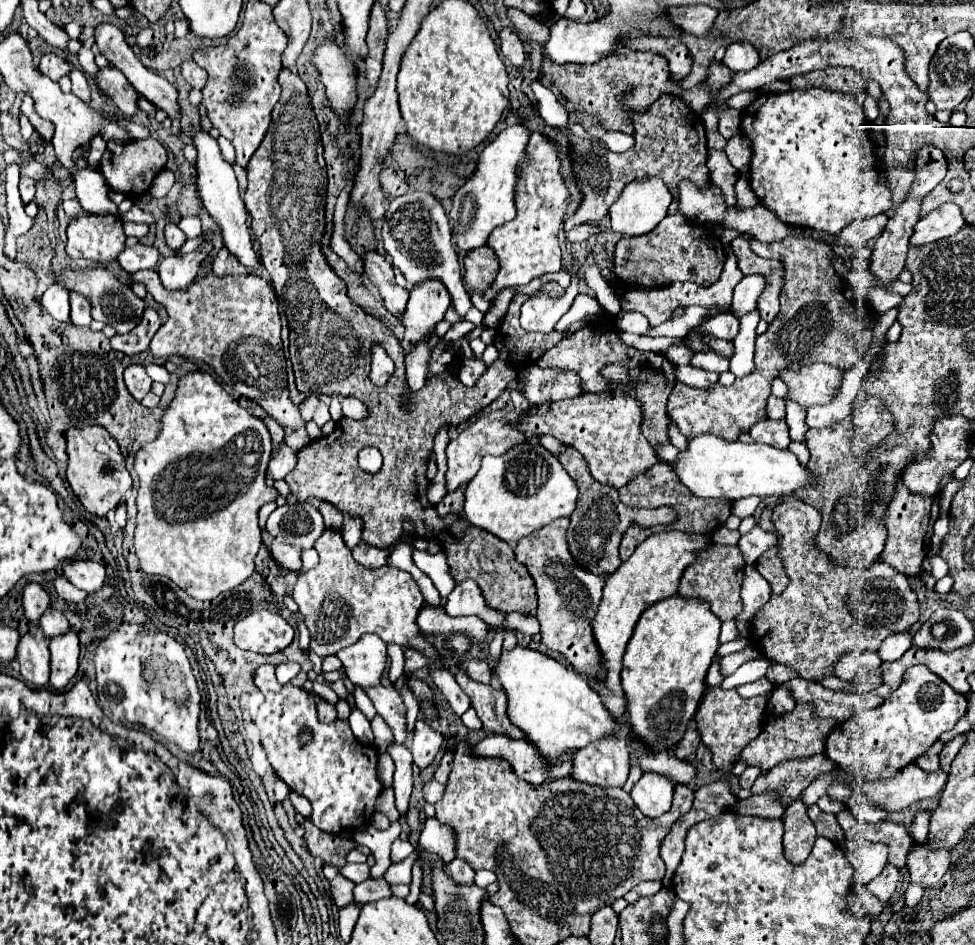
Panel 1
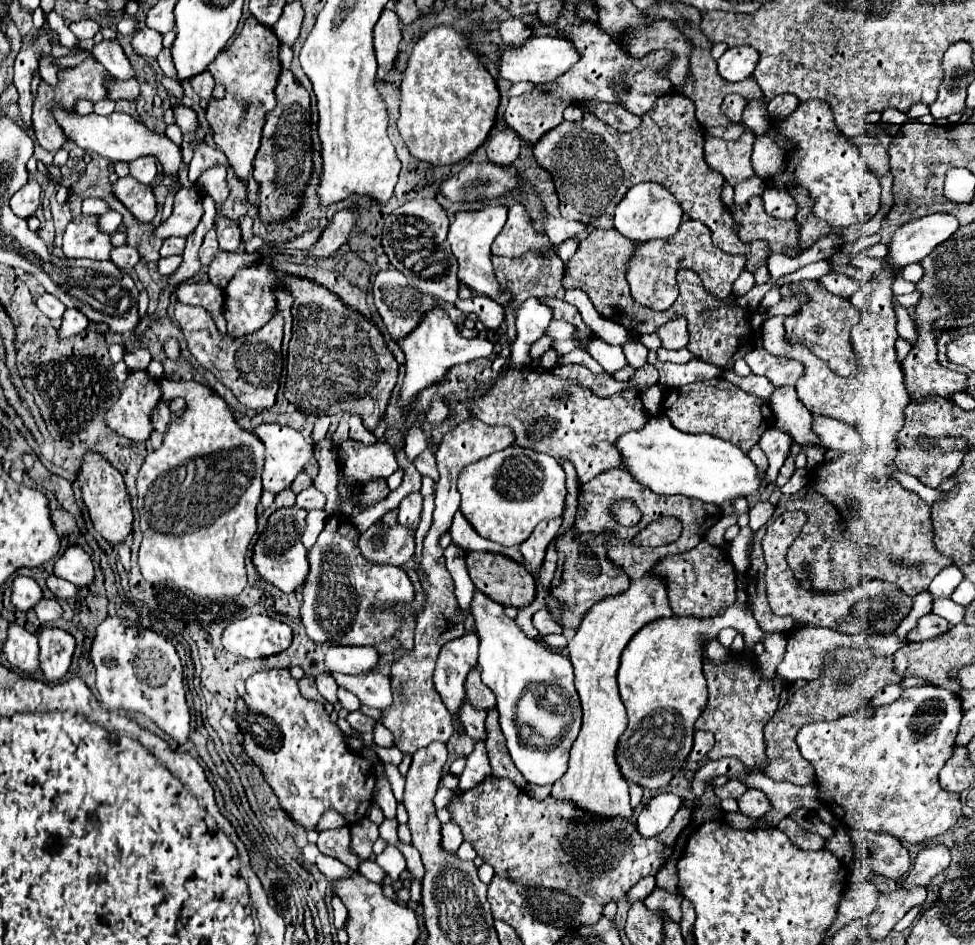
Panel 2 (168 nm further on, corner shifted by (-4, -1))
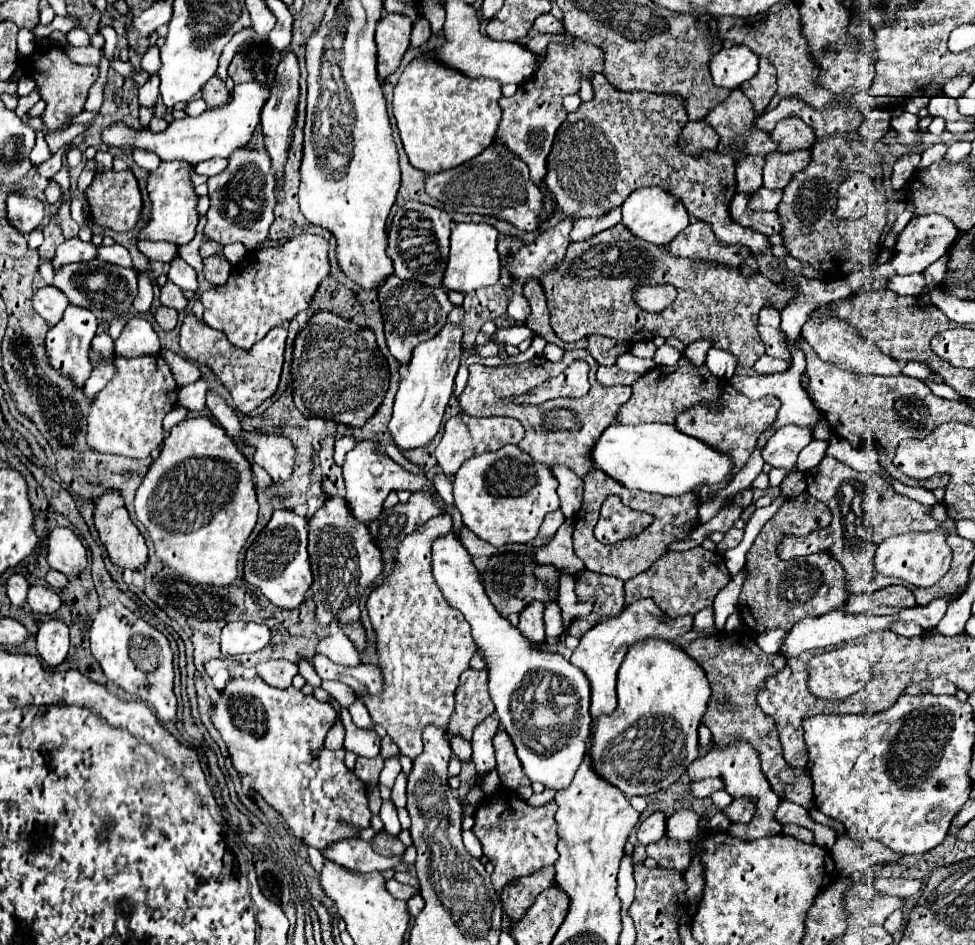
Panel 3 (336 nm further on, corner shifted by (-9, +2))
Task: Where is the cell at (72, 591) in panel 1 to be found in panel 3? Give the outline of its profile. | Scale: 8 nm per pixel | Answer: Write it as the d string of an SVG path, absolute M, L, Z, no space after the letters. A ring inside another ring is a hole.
M50 570L50 572L46 574L46 580L48 580L48 584L50 584L52 588L56 588L56 590L62 590L62 588L68 586L68 578L66 578L64 574L56 572L56 570Z

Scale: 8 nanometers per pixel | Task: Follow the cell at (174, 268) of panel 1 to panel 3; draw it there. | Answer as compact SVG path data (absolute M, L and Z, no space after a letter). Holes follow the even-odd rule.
M246 150L246 152L232 152L228 158L228 168L208 180L210 190L210 210L208 210L208 224L206 236L220 242L244 242L246 250L256 246L258 242L268 238L268 228L274 220L274 182L270 174L270 156L266 150Z

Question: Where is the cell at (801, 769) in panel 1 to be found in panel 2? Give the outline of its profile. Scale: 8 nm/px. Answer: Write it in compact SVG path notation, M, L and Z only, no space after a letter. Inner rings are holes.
M747 789L745 795L741 795L741 799L737 799L737 803L739 803L739 811L751 819L759 819L771 809L769 799L757 789Z

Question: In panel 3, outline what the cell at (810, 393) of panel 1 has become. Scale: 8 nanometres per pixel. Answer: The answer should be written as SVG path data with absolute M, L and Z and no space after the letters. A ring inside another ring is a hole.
M764 354L764 356L760 356L758 360L756 360L756 364L754 364L754 370L758 372L758 374L774 374L774 372L786 372L790 368L790 362L786 362L786 360L780 360L780 358L772 358L772 356L768 356L768 354Z

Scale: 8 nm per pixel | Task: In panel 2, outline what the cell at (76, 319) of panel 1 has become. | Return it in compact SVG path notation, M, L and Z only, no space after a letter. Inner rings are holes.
M67 309L59 327L59 335L61 337L73 337L81 331L85 331L89 327L89 319L85 319L85 315L81 315L81 311L77 309Z

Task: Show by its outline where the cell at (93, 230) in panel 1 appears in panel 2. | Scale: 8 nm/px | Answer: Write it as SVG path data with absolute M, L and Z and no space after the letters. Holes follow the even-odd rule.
M81 215L71 221L63 235L63 255L69 259L109 259L113 245L109 235L97 229L97 217Z

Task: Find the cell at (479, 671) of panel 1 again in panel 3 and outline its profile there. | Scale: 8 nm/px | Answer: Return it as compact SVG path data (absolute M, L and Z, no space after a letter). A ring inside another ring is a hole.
M468 668L462 672L456 688L456 710L450 718L448 736L452 736L452 732L460 732L470 740L474 726L492 712L494 704L486 688L486 670Z

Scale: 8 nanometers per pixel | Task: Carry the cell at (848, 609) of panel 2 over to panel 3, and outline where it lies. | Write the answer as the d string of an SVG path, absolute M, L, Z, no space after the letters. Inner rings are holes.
M888 586L888 588L882 588L874 594L850 596L842 610L850 612L850 614L864 612L864 614L884 616L884 614L896 614L902 608L912 608L914 604L916 604L914 594L906 586Z

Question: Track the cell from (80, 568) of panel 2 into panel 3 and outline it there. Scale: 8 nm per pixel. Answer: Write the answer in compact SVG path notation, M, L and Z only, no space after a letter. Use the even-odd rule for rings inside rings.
M54 528L48 536L48 564L68 578L80 576L88 564L88 552L70 528Z

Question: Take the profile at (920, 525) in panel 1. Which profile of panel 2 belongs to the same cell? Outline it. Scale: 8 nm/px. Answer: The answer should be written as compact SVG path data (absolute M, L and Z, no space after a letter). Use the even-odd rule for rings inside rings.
M883 267L881 273L861 285L861 289L851 297L851 303L859 309L861 321L853 327L853 343L861 357L863 373L859 379L859 391L855 395L853 409L859 419L859 431L863 431L863 441L867 451L863 455L845 453L837 461L823 461L811 471L813 489L825 495L837 513L841 515L843 533L861 543L863 561L861 569L865 579L883 579L895 583L901 591L915 597L927 591L933 577L943 569L953 565L953 559L943 557L933 549L931 531L931 507L913 491L903 489L895 479L889 477L887 463L897 455L895 435L903 427L905 407L909 403L909 393L903 387L903 371L895 355L897 341L897 317L893 311L893 291L891 283L897 273ZM851 499L859 507L855 519L851 521ZM891 559L905 559L905 567L897 567Z

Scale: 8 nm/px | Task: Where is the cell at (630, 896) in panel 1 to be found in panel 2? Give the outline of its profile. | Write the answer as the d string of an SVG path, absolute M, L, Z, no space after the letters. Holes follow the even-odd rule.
M655 887L653 893L647 895L647 899L645 899L645 907L657 915L671 917L673 923L679 923L681 921L681 909L679 909L681 901L683 901L681 893L667 893L667 891Z

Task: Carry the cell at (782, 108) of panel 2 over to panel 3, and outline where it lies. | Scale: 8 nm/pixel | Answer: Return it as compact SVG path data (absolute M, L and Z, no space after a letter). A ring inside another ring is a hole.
M796 114L788 116L788 118L782 118L776 124L776 128L772 130L772 136L774 136L776 142L780 142L782 152L810 148L816 140L814 132L810 132L810 128L806 128L802 118L796 116Z

